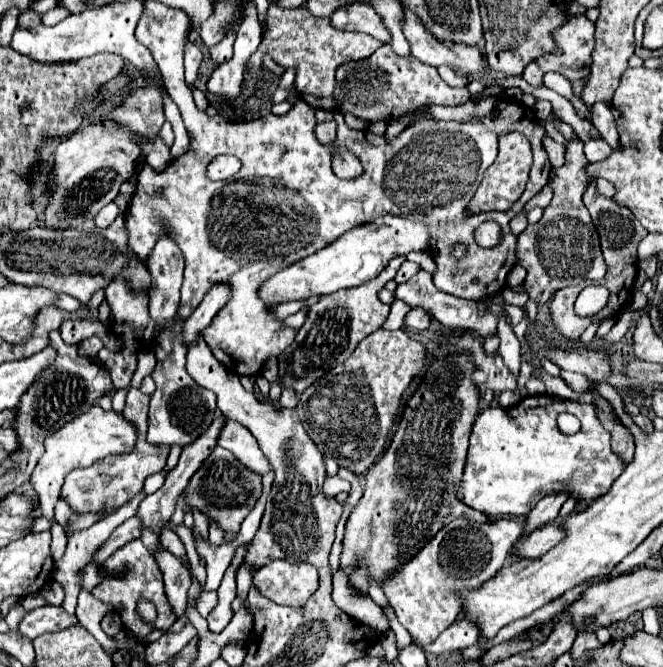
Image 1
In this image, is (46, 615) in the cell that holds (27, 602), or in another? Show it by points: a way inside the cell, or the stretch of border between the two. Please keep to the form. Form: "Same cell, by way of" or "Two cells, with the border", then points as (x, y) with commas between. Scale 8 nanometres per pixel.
Two cells, with the border (25, 612), (29, 612), (29, 610), (33, 610), (33, 608), (41, 608), (41, 606), (48, 605)

